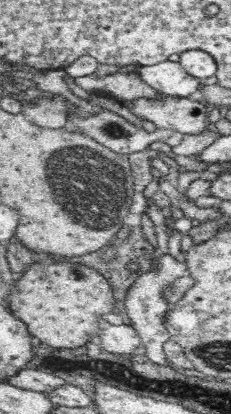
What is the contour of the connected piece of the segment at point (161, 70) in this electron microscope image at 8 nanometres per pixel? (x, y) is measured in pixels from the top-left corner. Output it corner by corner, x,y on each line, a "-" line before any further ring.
165,60
152,66
138,65
135,72
162,95
186,98
200,89
200,80
190,76
179,62

